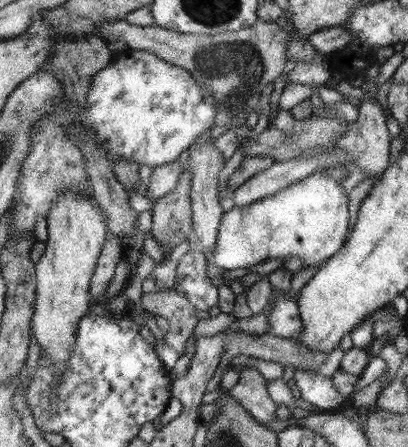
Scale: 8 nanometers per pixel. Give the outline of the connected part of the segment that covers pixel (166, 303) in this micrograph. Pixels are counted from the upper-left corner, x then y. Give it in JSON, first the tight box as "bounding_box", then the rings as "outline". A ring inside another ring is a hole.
{"bounding_box":[140,290,200,357],"outline":[[[173,290],[144,292],[140,306],[148,315],[156,314],[168,320],[169,330],[165,333],[165,342],[176,350],[179,357],[183,355],[186,342],[200,319],[198,310]]]}

